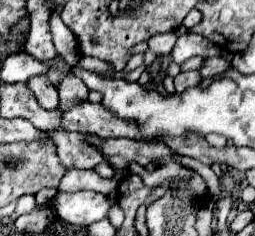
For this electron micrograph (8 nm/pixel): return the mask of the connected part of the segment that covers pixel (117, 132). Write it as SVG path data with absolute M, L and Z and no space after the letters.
M76 103L70 109L62 109L60 105L56 111L62 115L62 129L68 132L81 132L102 135L102 137L130 137L140 139L136 135L136 127L132 123L124 123L114 115L108 115L100 103Z

